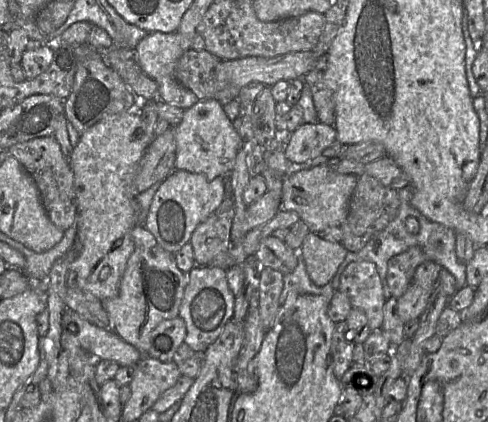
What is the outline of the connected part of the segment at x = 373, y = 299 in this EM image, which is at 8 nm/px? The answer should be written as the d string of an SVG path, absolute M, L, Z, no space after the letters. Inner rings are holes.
M351 262L342 272L337 290L348 297L353 308L366 314L371 331L382 330L384 305L387 299L373 262Z

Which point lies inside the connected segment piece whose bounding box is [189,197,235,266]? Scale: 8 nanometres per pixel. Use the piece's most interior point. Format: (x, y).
(211, 237)

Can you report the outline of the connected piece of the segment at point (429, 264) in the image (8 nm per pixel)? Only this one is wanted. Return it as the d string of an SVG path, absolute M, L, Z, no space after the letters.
M427 260L416 268L408 289L397 299L398 315L403 323L419 319L423 314L437 286L441 268L432 260Z

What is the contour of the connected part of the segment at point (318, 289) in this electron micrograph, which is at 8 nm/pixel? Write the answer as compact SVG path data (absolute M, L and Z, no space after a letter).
M299 257L296 268L289 274L283 275L283 290L279 302L282 305L290 294L314 294L323 295L331 300L335 289L331 283L324 286L315 285L310 279L304 260Z

